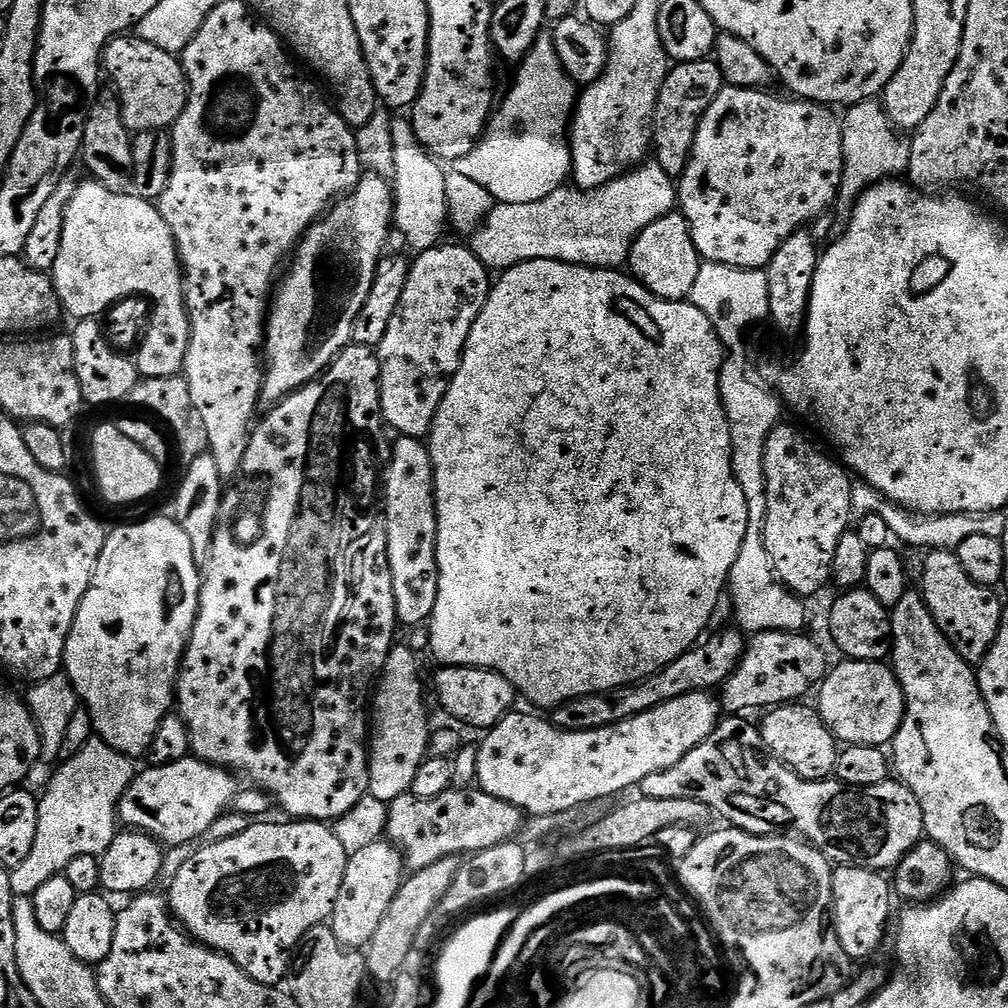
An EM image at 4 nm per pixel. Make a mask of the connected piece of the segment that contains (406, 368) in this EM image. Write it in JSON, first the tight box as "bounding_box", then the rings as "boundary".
{"bounding_box":[375,242,490,438],"boundary":[[[444,242],[415,258],[417,260],[413,259],[408,269],[398,310],[394,310],[386,338],[382,338],[375,353],[380,360],[380,414],[385,425],[400,436],[424,438],[431,432],[432,419],[436,417],[438,406],[442,398],[446,398],[446,390],[460,369],[466,338],[470,338],[470,330],[488,301],[490,272],[473,254],[471,247],[464,245],[463,248],[460,244]]]}

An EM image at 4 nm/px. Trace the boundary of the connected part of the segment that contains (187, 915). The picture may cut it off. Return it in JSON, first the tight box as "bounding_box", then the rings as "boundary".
{"bounding_box":[166,819,349,986],"boundary":[[[302,819],[288,822],[292,824],[264,823],[268,822],[252,822],[248,829],[234,835],[232,838],[226,838],[225,841],[214,842],[213,844],[204,844],[198,850],[196,848],[188,857],[185,865],[182,866],[182,870],[179,870],[177,876],[170,880],[172,889],[166,892],[166,899],[169,908],[172,909],[173,917],[192,939],[208,948],[212,948],[215,952],[223,952],[224,955],[229,956],[250,978],[254,978],[263,984],[276,986],[289,975],[290,957],[297,951],[300,941],[304,939],[307,932],[314,926],[331,921],[332,911],[338,902],[338,893],[342,891],[342,878],[346,878],[349,855],[343,849],[335,831],[327,823]]]}

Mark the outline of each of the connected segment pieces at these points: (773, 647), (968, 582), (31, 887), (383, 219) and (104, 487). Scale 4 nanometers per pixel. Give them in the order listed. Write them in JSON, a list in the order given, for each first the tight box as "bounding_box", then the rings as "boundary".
[{"bounding_box":[718,632,830,714],"boundary":[[[757,632],[747,641],[746,651],[740,664],[725,684],[718,699],[723,711],[728,714],[748,714],[751,708],[771,710],[782,704],[803,701],[808,691],[815,689],[830,671],[828,656],[808,637],[798,632]]]},{"bounding_box":[922,550,1002,665],"boundary":[[[932,550],[925,556],[928,557],[924,560],[922,595],[928,603],[930,614],[934,614],[942,634],[954,646],[956,653],[966,663],[979,665],[1000,629],[1002,605],[995,596],[997,593],[974,583],[966,570],[962,570],[962,562],[958,562],[955,551]]]},{"bounding_box":[10,738,138,898],"boundary":[[[93,738],[78,754],[59,765],[61,768],[48,780],[44,796],[39,797],[34,850],[30,850],[30,858],[22,866],[10,871],[13,897],[31,898],[50,878],[64,874],[76,858],[103,856],[116,837],[120,799],[138,774],[136,764],[133,757],[114,750],[105,740]]]},{"bounding_box":[262,171,393,402],"boundary":[[[369,171],[367,174],[361,175],[360,180],[351,192],[341,195],[324,213],[323,217],[316,221],[307,232],[304,233],[300,243],[296,246],[296,251],[291,257],[290,265],[292,269],[288,272],[288,277],[279,281],[278,287],[275,289],[274,295],[270,300],[270,307],[266,317],[264,326],[264,343],[262,345],[262,356],[266,361],[266,371],[263,373],[264,390],[262,393],[265,401],[279,402],[292,392],[297,392],[306,384],[311,384],[321,372],[327,372],[332,361],[340,355],[340,351],[352,343],[352,331],[354,330],[354,322],[360,317],[362,306],[366,306],[366,298],[370,298],[370,290],[374,286],[374,278],[376,271],[380,265],[382,257],[385,255],[386,249],[389,247],[389,233],[393,231],[393,185],[390,183],[389,177],[380,176],[378,173]]]},{"bounding_box":[92,423,164,504],"boundary":[[[115,423],[100,424],[92,432],[92,468],[96,471],[96,484],[100,487],[100,492],[112,504],[136,504],[139,500],[144,500],[147,496],[152,496],[160,488],[164,476],[160,473],[161,461],[150,458],[138,442],[130,442],[122,430],[116,428]]]}]

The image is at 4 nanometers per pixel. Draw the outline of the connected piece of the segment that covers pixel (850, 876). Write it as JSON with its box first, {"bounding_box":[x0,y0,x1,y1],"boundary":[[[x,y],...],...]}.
{"bounding_box":[831,866,894,961],"boundary":[[[840,866],[832,873],[832,910],[831,917],[842,942],[842,950],[849,961],[864,960],[880,948],[884,940],[884,931],[888,928],[888,915],[892,912],[894,892],[883,880],[879,871],[871,868]]]}

